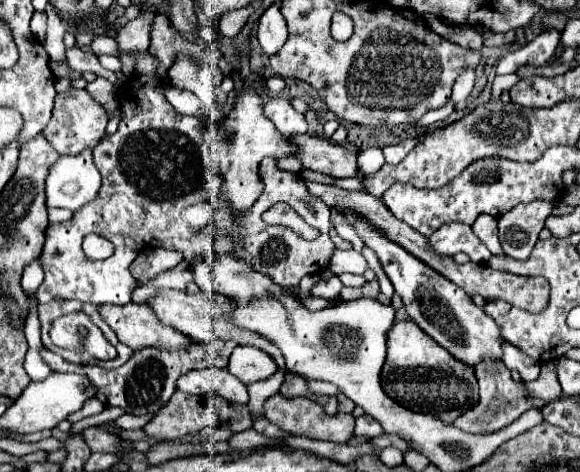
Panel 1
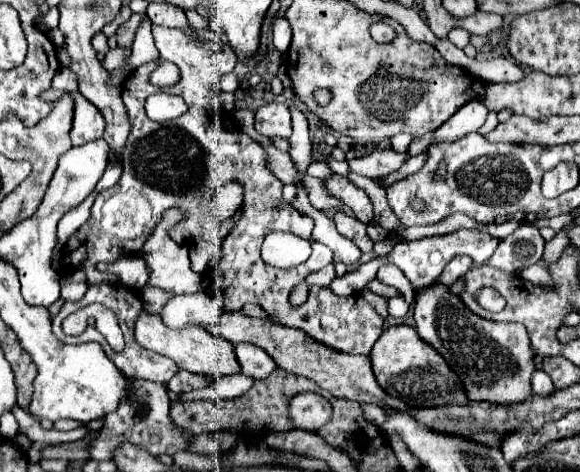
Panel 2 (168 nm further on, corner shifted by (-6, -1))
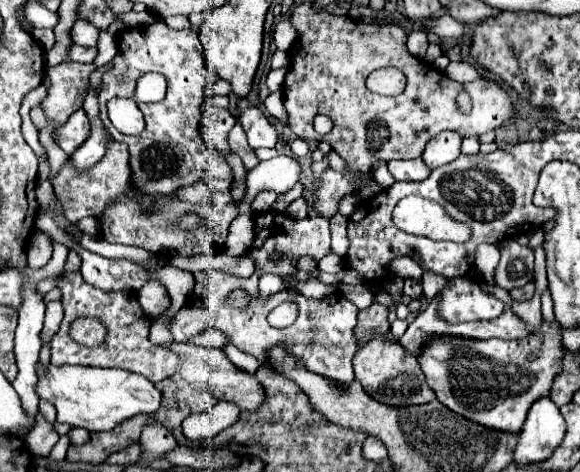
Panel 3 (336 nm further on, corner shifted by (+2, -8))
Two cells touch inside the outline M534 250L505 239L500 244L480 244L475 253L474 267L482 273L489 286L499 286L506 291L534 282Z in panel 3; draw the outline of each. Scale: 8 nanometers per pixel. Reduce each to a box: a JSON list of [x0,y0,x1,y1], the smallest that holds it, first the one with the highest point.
[[496,239,534,291],[474,244,500,286]]

